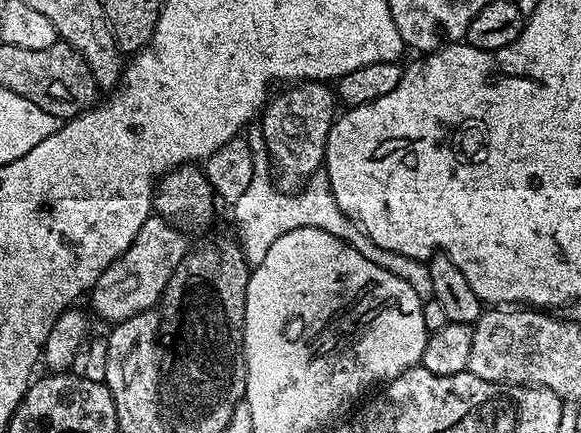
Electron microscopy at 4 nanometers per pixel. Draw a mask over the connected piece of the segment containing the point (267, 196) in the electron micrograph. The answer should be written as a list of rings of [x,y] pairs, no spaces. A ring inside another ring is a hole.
[[[259,126],[250,127],[245,137],[251,148],[255,173],[251,176],[250,185],[243,192],[243,196],[239,196],[239,200],[233,203],[232,210],[239,230],[237,239],[241,243],[244,258],[251,268],[258,266],[260,261],[267,256],[268,249],[279,240],[279,237],[294,231],[295,228],[315,227],[345,240],[349,246],[355,248],[361,256],[366,257],[373,264],[386,268],[392,275],[407,281],[407,284],[411,285],[417,294],[422,296],[433,294],[434,289],[428,265],[420,259],[404,257],[399,253],[379,248],[354,222],[354,219],[347,217],[339,208],[339,204],[336,203],[330,192],[329,179],[324,173],[314,174],[306,181],[301,191],[280,192],[273,177],[272,162],[269,161],[269,153],[266,152],[266,142],[263,140],[261,128]]]

